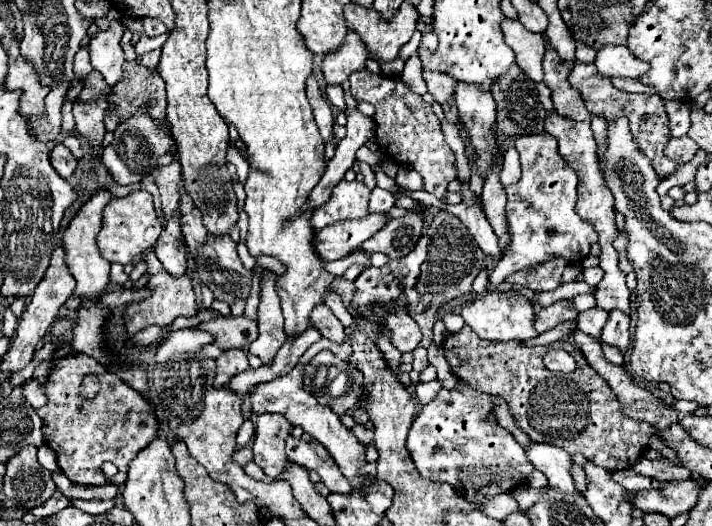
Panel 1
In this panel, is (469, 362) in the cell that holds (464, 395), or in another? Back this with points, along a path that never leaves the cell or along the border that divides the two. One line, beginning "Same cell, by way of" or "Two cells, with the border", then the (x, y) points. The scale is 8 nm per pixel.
Two cells, with the border (459, 380), (468, 383), (471, 387), (473, 387), (473, 389), (476, 389), (477, 391), (485, 392), (490, 395)

